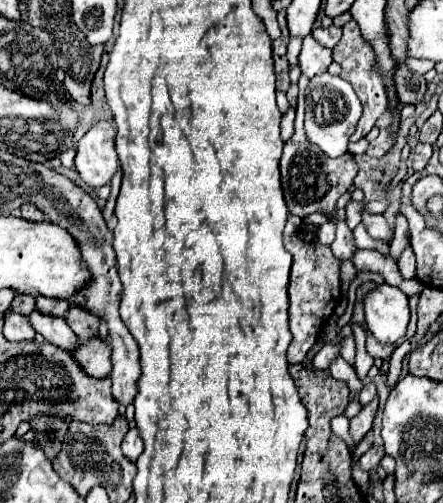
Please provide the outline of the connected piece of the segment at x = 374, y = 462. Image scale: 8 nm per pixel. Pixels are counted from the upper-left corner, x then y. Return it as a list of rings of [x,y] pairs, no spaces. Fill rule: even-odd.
[[[374,446],[374,448],[370,448],[370,450],[358,460],[358,466],[360,466],[364,472],[370,472],[370,470],[374,470],[374,468],[380,464],[382,456],[384,456],[384,450]]]

